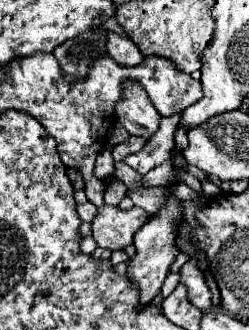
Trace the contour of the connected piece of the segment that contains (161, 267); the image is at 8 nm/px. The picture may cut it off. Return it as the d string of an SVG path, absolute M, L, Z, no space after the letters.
M169 197L167 205L155 215L151 217L135 235L133 239L133 247L135 247L135 255L129 259L129 267L127 267L127 279L133 281L139 287L139 307L145 307L153 301L153 297L159 295L161 285L169 273L169 265L173 263L175 255L179 253L175 247L175 235L177 235L177 225L181 221L181 201Z

